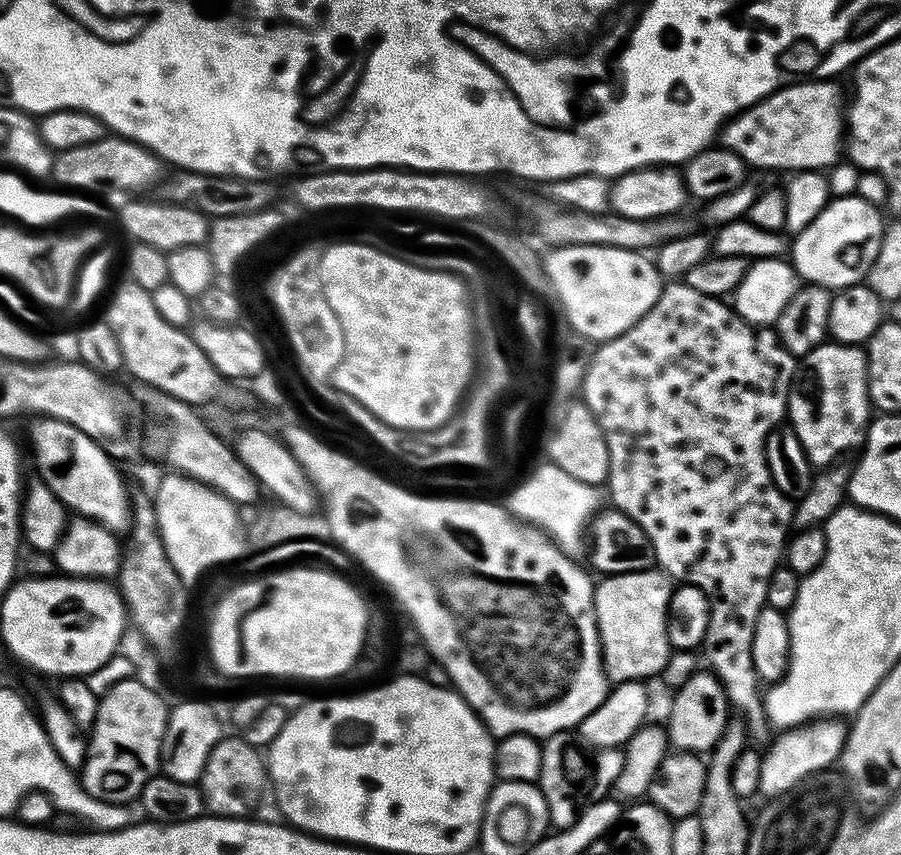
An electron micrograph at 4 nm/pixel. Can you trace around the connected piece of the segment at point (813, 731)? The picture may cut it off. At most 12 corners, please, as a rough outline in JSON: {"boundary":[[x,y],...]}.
{"boundary":[[816,718],[763,753],[760,792],[783,796],[841,759],[846,724]]}

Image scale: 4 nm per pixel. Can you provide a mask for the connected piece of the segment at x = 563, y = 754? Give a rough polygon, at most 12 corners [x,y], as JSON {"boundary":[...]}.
{"boundary":[[548,742],[538,787],[553,829],[569,828],[588,805],[617,787],[624,748],[584,760]]}

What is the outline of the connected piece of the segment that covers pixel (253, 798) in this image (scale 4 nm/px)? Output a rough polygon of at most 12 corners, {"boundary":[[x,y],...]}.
{"boundary":[[225,735],[198,781],[213,816],[244,818],[266,792],[266,760]]}

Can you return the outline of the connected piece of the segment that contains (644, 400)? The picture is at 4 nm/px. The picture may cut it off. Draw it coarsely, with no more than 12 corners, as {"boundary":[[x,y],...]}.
{"boundary":[[685,282],[582,389],[611,507],[752,643],[794,504],[768,468],[797,357]]}

